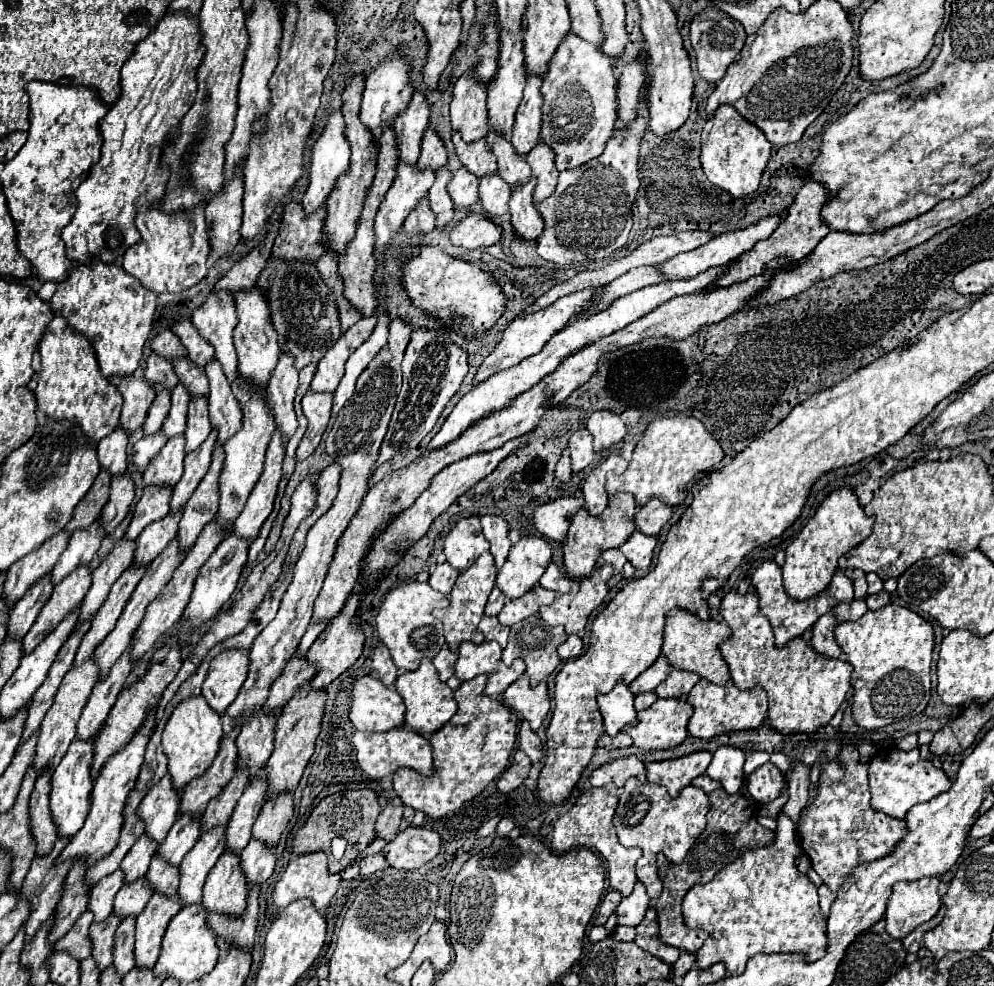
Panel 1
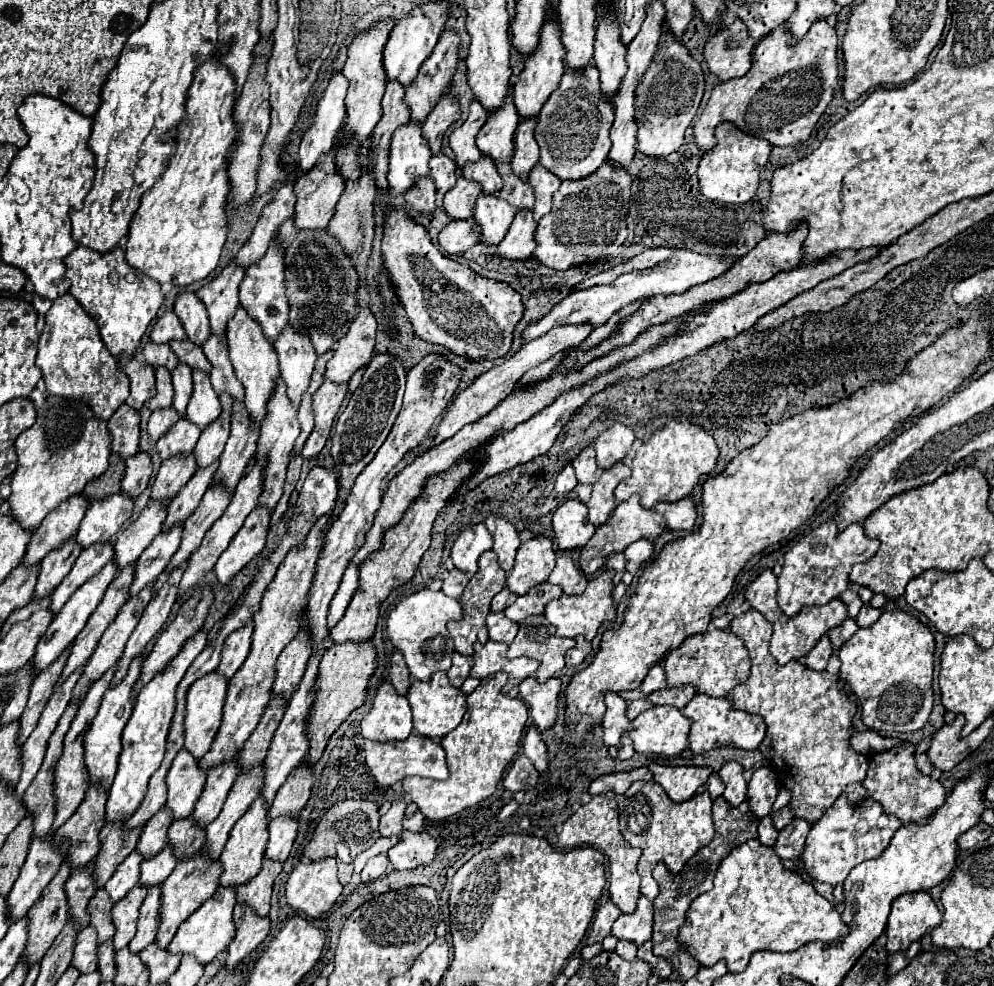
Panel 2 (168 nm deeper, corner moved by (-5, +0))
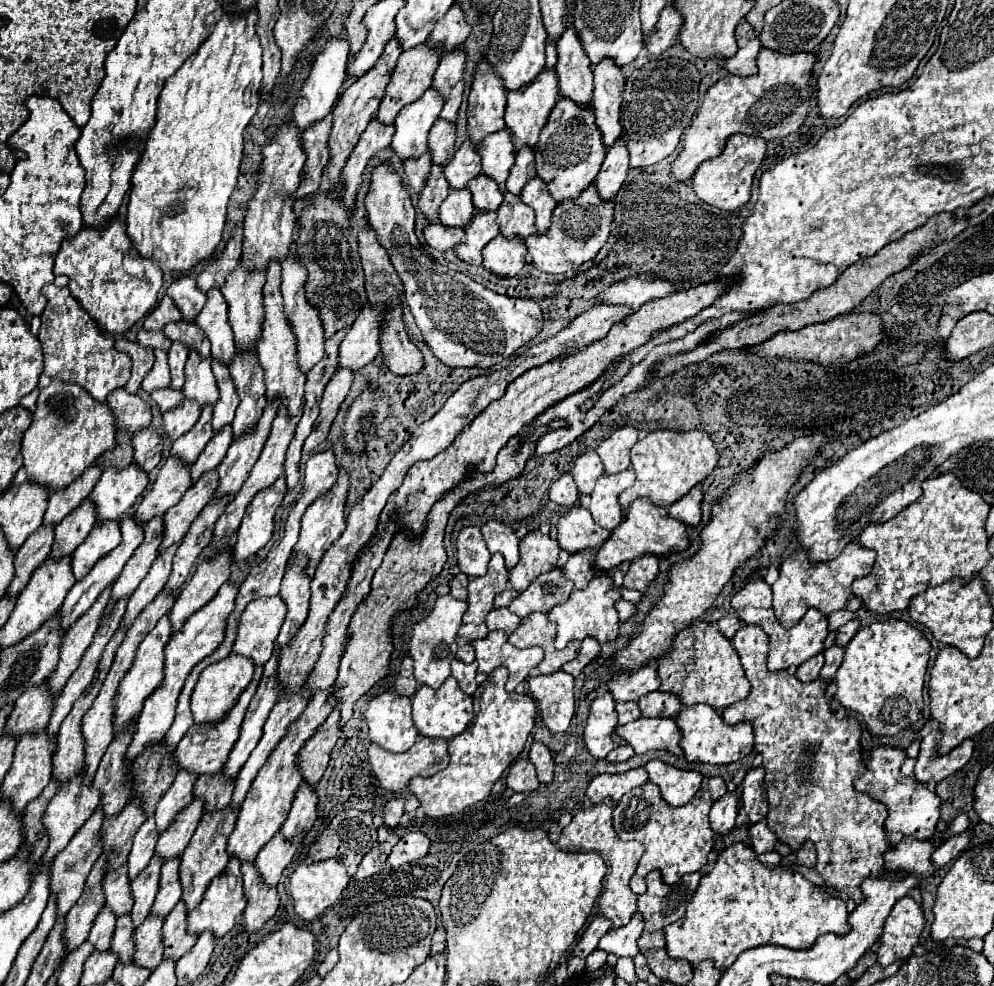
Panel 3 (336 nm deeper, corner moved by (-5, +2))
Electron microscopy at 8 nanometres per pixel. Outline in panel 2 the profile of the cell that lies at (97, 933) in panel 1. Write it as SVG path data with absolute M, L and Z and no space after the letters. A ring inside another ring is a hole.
M134 885L130 895L126 895L126 899L118 901L112 907L112 923L116 927L116 933L112 937L114 941L114 949L122 949L130 943L130 939L134 937L134 927L136 927L136 919L138 919L138 907L142 905L142 899L146 897L146 889L140 885Z

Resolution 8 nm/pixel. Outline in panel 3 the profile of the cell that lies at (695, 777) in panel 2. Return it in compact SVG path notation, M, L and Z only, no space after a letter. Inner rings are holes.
M652 759L644 765L648 779L660 787L660 795L668 801L672 807L680 807L688 803L696 791L700 789L702 775L696 771L684 771L676 769L672 765L666 765L660 759Z

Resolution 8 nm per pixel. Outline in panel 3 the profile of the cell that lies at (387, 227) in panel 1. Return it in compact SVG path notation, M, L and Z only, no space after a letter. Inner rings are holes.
M430 87L420 99L402 107L394 121L396 133L392 139L392 149L400 155L400 159L420 157L428 151L428 131L438 119L442 105L442 95Z

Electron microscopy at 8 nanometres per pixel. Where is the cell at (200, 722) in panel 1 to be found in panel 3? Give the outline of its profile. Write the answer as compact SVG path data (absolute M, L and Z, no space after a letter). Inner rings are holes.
M230 653L226 659L206 667L200 673L196 689L192 693L194 723L218 723L224 717L224 713L228 713L230 705L234 705L234 701L238 699L238 693L242 693L242 689L250 685L252 675L254 675L254 663L238 653Z

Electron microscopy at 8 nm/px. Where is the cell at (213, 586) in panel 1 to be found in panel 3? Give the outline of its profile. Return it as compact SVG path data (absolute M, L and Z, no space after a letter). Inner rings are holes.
M280 475L274 485L262 489L246 507L244 519L238 529L238 539L234 545L234 561L242 561L262 549L274 529L274 513L286 495L286 477Z

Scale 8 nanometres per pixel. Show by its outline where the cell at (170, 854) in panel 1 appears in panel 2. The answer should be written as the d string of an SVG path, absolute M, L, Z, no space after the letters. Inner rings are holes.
M230 763L230 767L222 767L222 771L210 771L210 775L206 777L202 795L196 801L196 807L192 813L192 819L200 829L208 827L222 811L232 785L234 785L234 763Z

